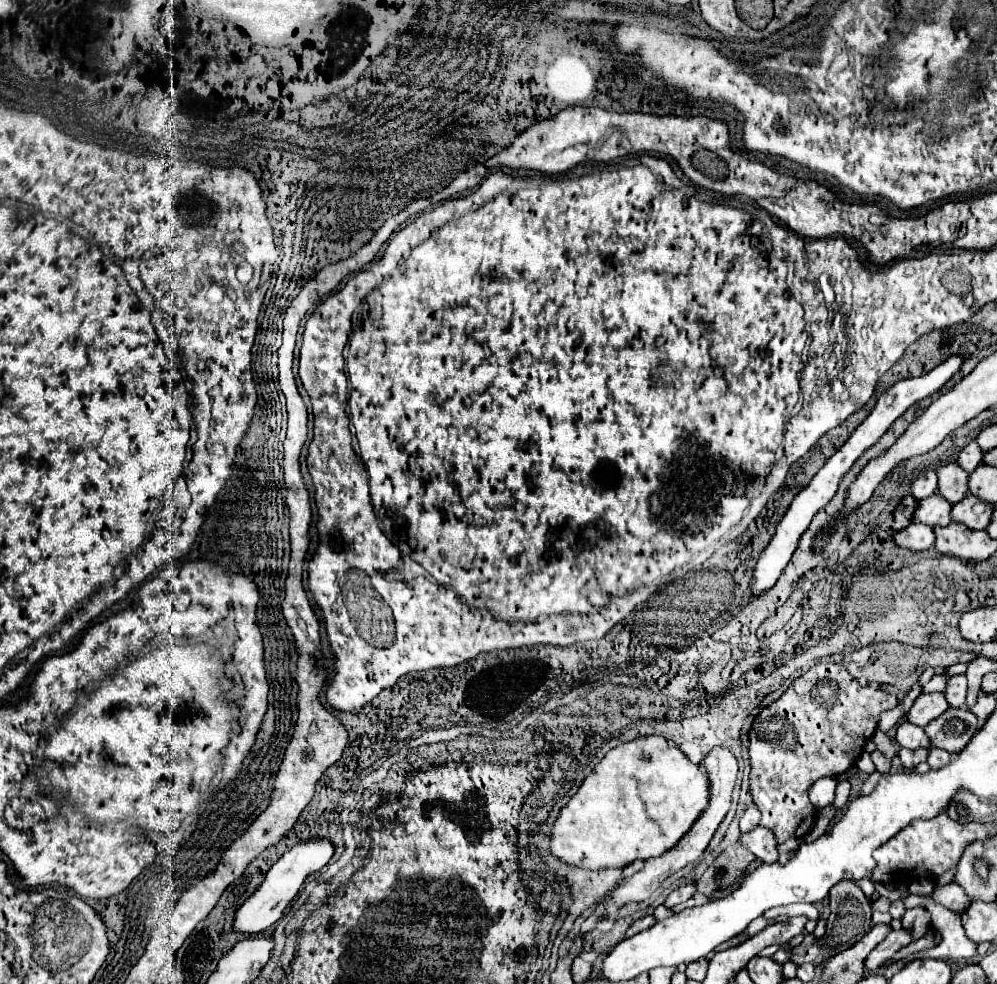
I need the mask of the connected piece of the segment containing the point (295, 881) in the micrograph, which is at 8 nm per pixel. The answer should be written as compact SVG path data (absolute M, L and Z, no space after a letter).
M313 836L313 838L305 840L305 842L299 842L291 850L287 850L269 868L269 872L267 872L263 884L257 888L257 892L253 896L249 896L243 902L243 906L239 908L239 912L235 914L235 930L251 936L251 934L261 934L271 924L275 924L283 916L283 910L289 906L289 902L297 896L297 892L303 886L305 878L311 876L313 872L321 870L331 860L333 852L335 852L335 846L331 844L331 840L329 838L321 838L321 836Z

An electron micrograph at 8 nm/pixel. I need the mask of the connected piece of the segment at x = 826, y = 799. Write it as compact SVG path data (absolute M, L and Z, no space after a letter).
M823 778L823 780L817 780L809 792L809 798L811 798L811 804L821 810L825 808L827 804L833 802L835 798L835 786L837 782L833 778Z

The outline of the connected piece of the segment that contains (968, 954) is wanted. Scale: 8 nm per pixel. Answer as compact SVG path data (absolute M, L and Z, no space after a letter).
M873 882L875 890L881 895L889 898L892 902L901 900L906 909L916 906L923 906L931 912L933 918L933 928L939 930L941 942L929 950L919 952L921 958L947 958L947 960L967 960L977 954L977 944L971 942L965 936L961 916L943 908L934 900L920 897L917 895L908 895L903 898L898 891L889 891L881 882Z

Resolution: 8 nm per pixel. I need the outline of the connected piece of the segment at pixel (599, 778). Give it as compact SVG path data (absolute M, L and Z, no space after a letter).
M639 736L619 744L595 766L577 794L559 812L551 834L551 852L581 868L623 868L637 858L671 850L709 804L709 778L677 744L663 736Z

